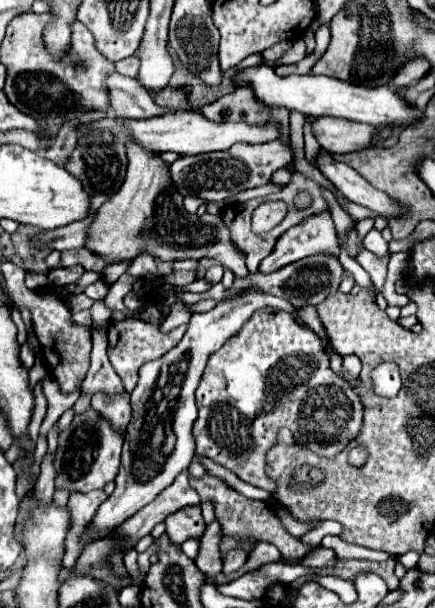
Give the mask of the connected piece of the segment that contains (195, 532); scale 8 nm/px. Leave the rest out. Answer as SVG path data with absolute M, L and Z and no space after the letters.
M185 506L183 510L177 510L173 514L169 514L165 518L165 526L167 526L167 536L181 544L183 540L187 540L189 536L201 538L205 524L201 518L201 506Z

